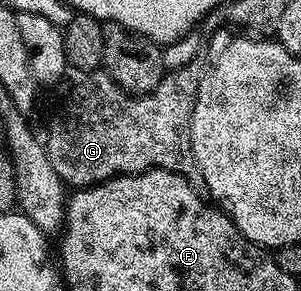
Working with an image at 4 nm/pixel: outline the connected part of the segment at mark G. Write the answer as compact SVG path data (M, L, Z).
M184 66L167 71L162 81L143 96L127 95L105 70L85 73L81 79L71 90L70 97L63 102L62 109L51 118L50 133L44 136L46 153L63 185L73 186L75 189L88 188L116 175L131 176L133 172L146 172L150 168L166 168L185 178L188 186L192 186L198 196L207 195L206 183L198 173L194 151L190 149L190 119L194 99L198 96L198 89L194 86L194 68Z

